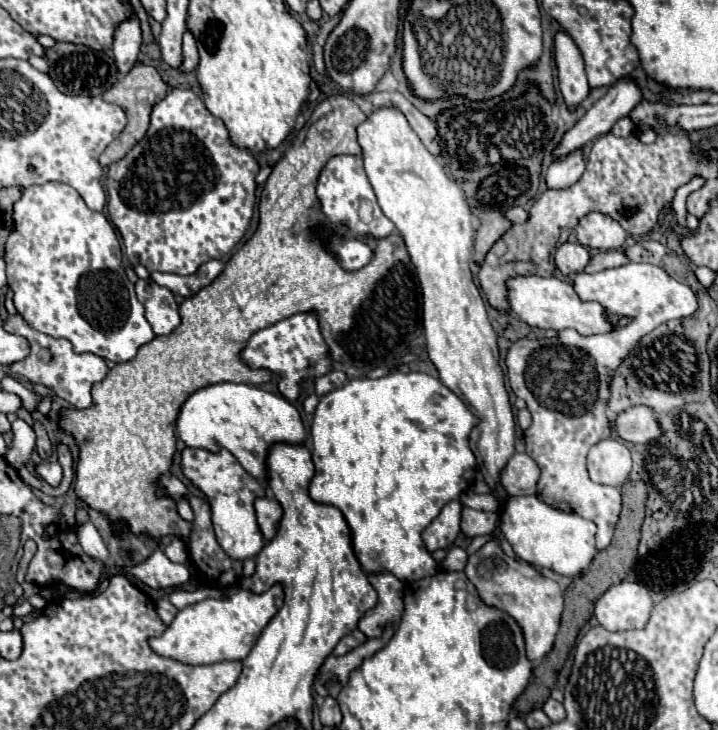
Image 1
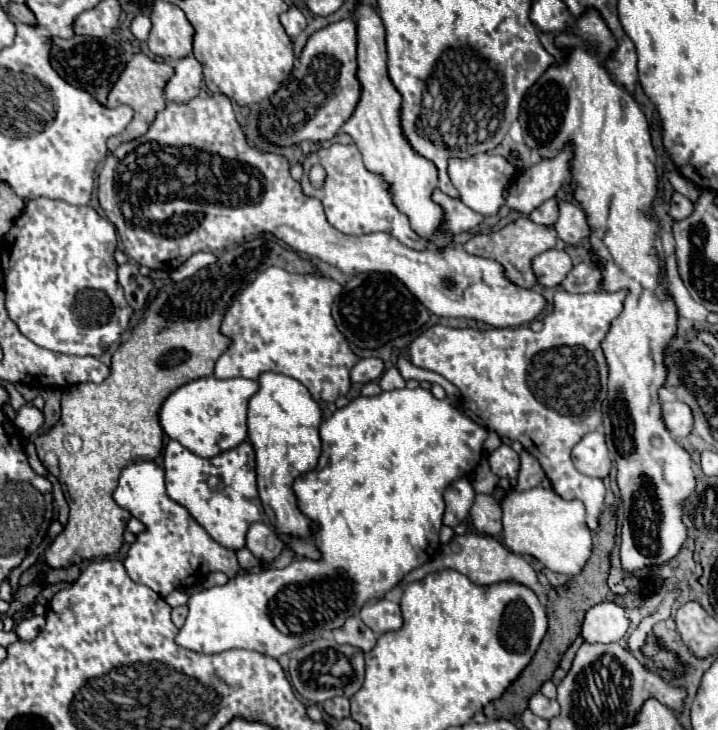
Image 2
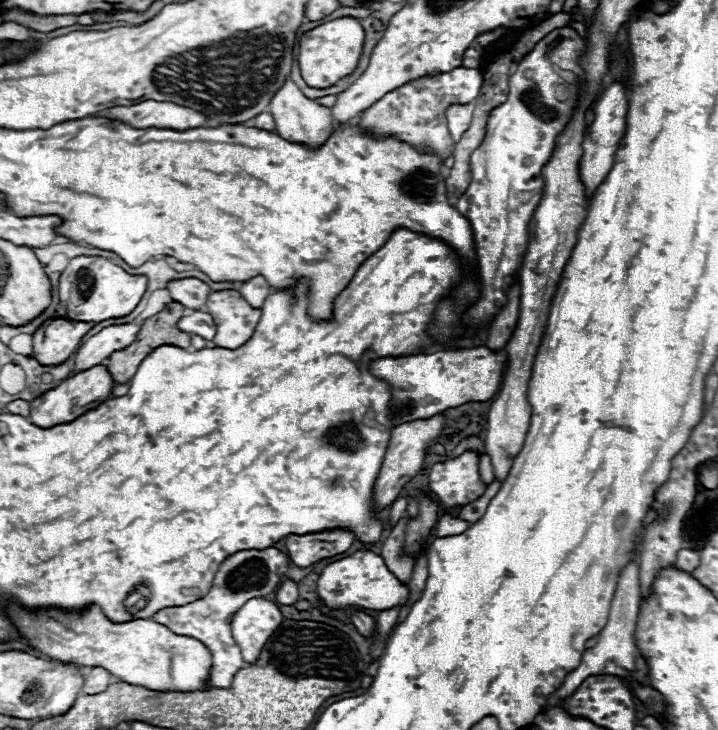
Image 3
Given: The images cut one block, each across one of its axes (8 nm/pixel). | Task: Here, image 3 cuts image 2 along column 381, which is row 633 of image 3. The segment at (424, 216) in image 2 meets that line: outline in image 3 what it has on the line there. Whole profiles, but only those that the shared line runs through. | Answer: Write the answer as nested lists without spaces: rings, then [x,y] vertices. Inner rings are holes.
[[[10,602],[4,612],[28,646],[54,660],[72,660],[80,666],[102,666],[120,678],[120,682],[152,690],[204,690],[202,682],[212,664],[206,646],[194,638],[174,634],[154,620],[138,618],[122,624],[112,622],[96,604],[82,612],[66,612],[58,608],[30,612],[16,602]]]

